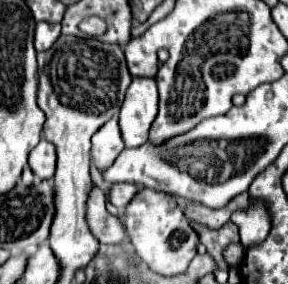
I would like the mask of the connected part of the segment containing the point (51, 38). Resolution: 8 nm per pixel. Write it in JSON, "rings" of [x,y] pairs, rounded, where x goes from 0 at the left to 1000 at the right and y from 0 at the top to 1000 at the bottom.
{"rings":[[[128,81],[122,102],[122,173],[128,180],[163,180],[177,158],[198,144],[212,109],[212,88],[163,88],[163,81]]]}

